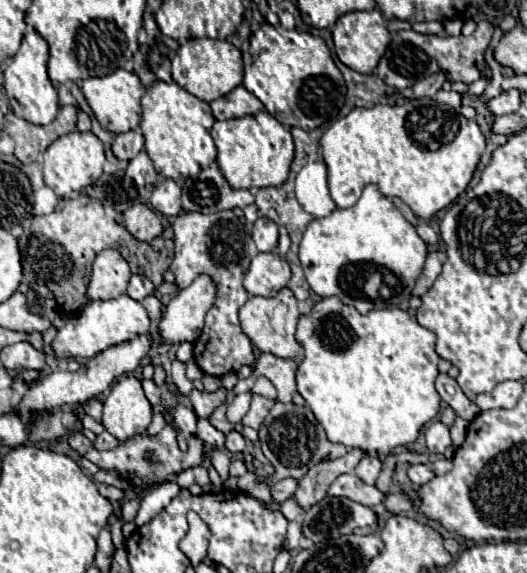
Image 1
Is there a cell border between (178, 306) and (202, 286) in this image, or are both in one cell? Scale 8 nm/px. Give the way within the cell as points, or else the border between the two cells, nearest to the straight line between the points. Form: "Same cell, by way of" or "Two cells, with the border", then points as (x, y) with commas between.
Same cell, by way of (188, 295)

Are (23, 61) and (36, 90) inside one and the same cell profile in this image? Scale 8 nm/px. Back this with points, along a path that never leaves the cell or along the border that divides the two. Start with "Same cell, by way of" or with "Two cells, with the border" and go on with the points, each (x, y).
Same cell, by way of (27, 78)

